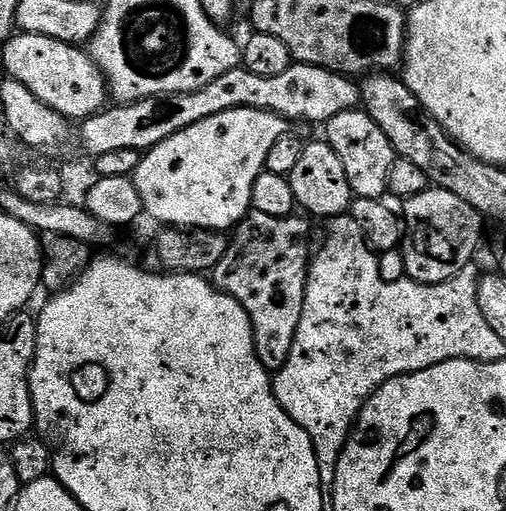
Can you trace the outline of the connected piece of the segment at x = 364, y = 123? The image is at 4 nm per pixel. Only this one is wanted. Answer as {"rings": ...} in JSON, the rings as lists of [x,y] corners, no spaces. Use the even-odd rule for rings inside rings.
{"rings":[[[362,110],[342,112],[333,119],[326,121],[326,143],[341,158],[341,166],[345,166],[345,178],[349,178],[349,186],[352,193],[360,201],[378,200],[388,195],[389,174],[396,162],[395,151],[381,131],[381,126],[369,118],[369,114]],[[360,196],[360,197],[359,197]]]}

